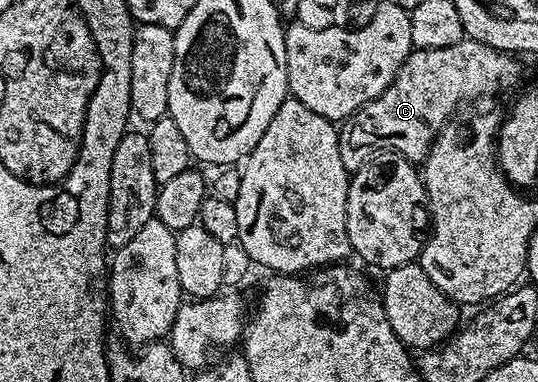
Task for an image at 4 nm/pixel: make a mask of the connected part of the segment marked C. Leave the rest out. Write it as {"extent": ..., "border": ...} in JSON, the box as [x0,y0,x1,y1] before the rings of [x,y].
{"extent":[337,37,521,173],"border":[[[468,37],[460,39],[455,45],[447,45],[447,49],[410,51],[401,68],[395,73],[391,85],[387,85],[387,89],[383,89],[383,93],[379,93],[379,97],[367,101],[367,105],[363,105],[358,111],[351,113],[340,124],[337,135],[343,165],[346,166],[349,173],[358,171],[367,161],[365,151],[369,151],[368,153],[393,151],[414,165],[424,164],[435,137],[458,108],[468,104],[465,103],[468,99],[477,99],[480,95],[493,95],[500,87],[509,87],[516,81],[521,67],[513,59],[516,58],[512,54],[496,51],[494,47],[488,47]]]}

